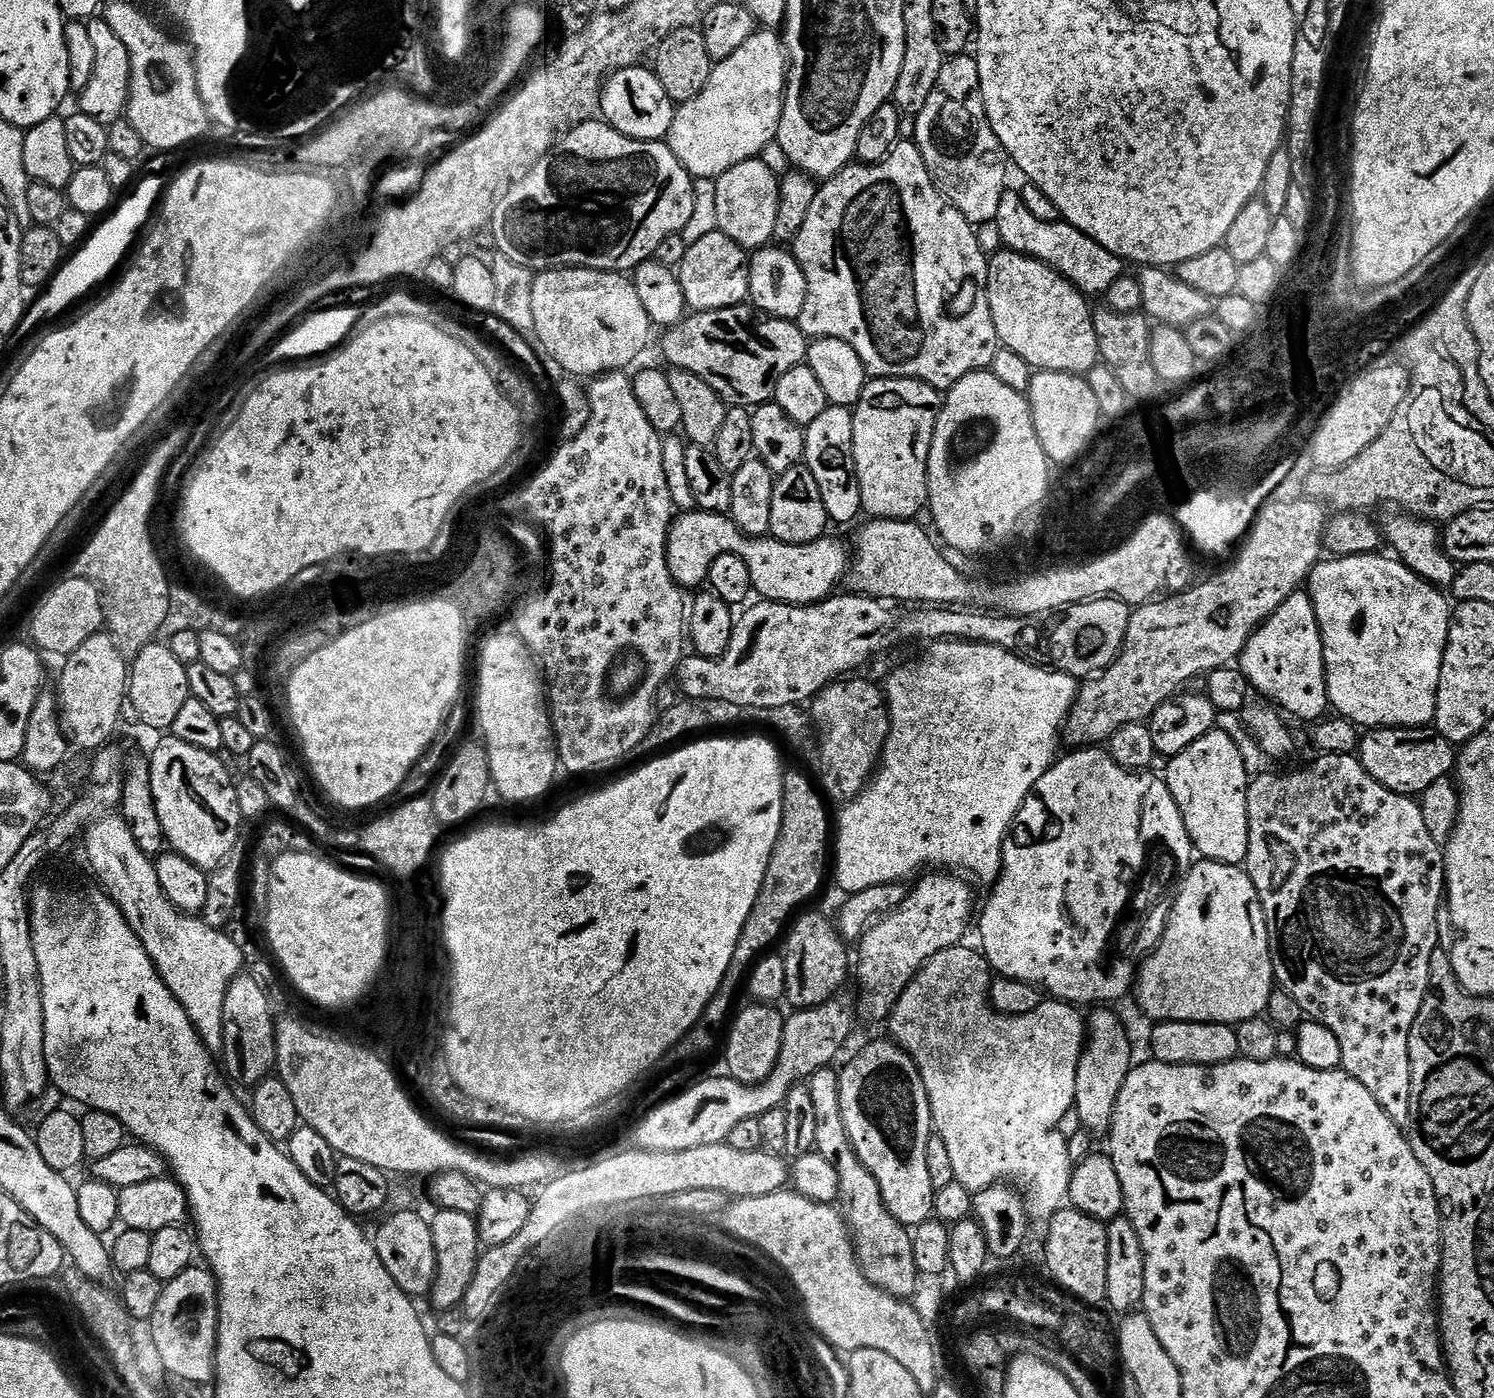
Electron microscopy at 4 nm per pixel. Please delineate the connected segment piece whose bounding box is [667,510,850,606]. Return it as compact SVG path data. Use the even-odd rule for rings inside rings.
M693 510L687 514L680 514L675 517L672 521L672 528L668 531L668 570L672 575L672 579L680 585L681 589L688 590L688 588L699 589L701 585L705 583L708 579L708 571L710 566L714 562L714 558L718 558L722 554L734 554L735 556L741 556L742 559L746 562L746 566L750 570L750 582L752 583L753 593L757 597L763 598L765 601L774 603L774 604L818 604L821 600L827 600L829 596L833 595L837 591L836 588L839 584L842 584L842 581L845 579L846 573L850 567L850 552L844 549L844 544L840 540L828 540L829 538L821 538L810 542L809 544L783 544L780 540L774 540L771 538L749 538L743 534L740 529L732 522L727 515L718 513L718 512L701 512L699 510Z

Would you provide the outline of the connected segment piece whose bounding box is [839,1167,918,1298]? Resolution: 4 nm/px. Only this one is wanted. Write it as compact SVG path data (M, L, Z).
M862 1167L856 1178L839 1176L839 1192L839 1199L846 1206L844 1218L852 1237L856 1260L865 1280L883 1292L910 1298L918 1281L914 1264L913 1235L905 1225L900 1225L889 1214L882 1202L877 1180Z

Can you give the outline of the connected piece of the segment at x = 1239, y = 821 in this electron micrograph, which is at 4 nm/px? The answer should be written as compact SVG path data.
M1221 730L1207 732L1198 742L1186 746L1177 756L1167 761L1166 783L1180 811L1184 828L1193 849L1197 848L1205 860L1216 860L1219 864L1243 865L1248 858L1248 786L1250 775L1244 769L1244 760L1236 744Z

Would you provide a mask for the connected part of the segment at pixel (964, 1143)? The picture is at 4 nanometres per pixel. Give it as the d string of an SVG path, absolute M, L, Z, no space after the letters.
M964 947L947 948L938 954L934 954L934 958L928 960L923 970L909 982L905 987L905 992L898 998L891 1010L891 1016L886 1021L886 1027L892 1031L893 1037L891 1036L891 1039L894 1041L895 1047L912 1061L912 1067L916 1069L916 1075L920 1084L924 1087L924 1093L928 1095L934 1134L946 1146L947 1153L950 1156L950 1165L953 1167L955 1183L961 1184L963 1188L975 1194L1007 1182L1022 1197L1031 1219L1047 1222L1056 1212L1065 1207L1068 1199L1068 1186L1074 1164L1067 1157L1068 1141L1065 1133L1059 1132L1059 1128L1060 1123L1067 1116L1070 1116L1074 1108L1072 1091L1076 1085L1076 1070L1080 1055L1084 1052L1086 1043L1086 1020L1083 1015L1080 1017L1076 1013L1079 1011L1073 1005L1053 999L1041 1002L1033 1012L1021 1016L1002 1016L993 1012L987 997L990 983L988 961L975 947L973 947L974 949Z

